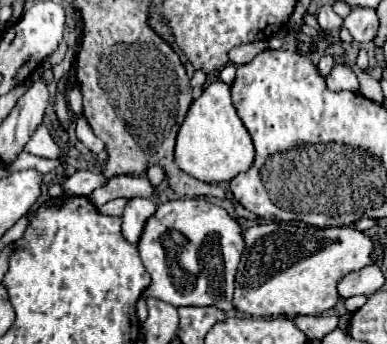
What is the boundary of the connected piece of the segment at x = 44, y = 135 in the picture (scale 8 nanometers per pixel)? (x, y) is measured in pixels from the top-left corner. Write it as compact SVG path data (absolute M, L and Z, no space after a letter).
M40 124L38 130L32 134L32 138L26 142L24 152L30 152L40 158L52 158L56 160L60 156L60 148L46 124Z

